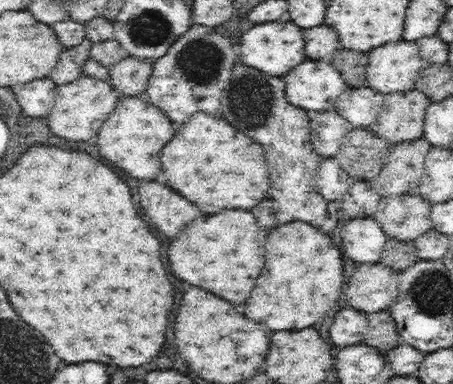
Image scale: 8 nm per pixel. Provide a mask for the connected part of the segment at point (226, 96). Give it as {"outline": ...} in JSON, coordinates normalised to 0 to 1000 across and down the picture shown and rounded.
{"outline":[[[525,151],[517,193],[494,227],[486,281],[494,307],[525,344],[565,365],[583,385],[600,484],[570,542],[561,542],[561,563],[574,594],[618,594],[649,573],[706,594],[728,568],[724,521],[706,505],[695,471],[700,438],[717,409],[689,380],[687,328],[675,286],[647,279],[636,266],[627,208],[592,203],[578,185],[543,172],[534,151]]]}

